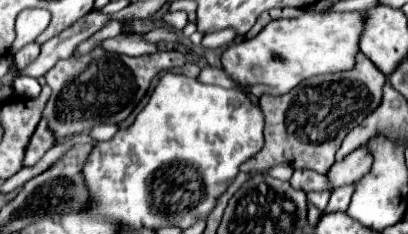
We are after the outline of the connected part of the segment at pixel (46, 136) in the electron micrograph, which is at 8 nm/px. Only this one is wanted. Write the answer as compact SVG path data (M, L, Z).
M44 118L38 124L36 132L32 134L32 142L28 144L28 152L26 152L26 158L24 158L24 166L34 166L54 144L56 144L56 136L48 128L48 120Z

